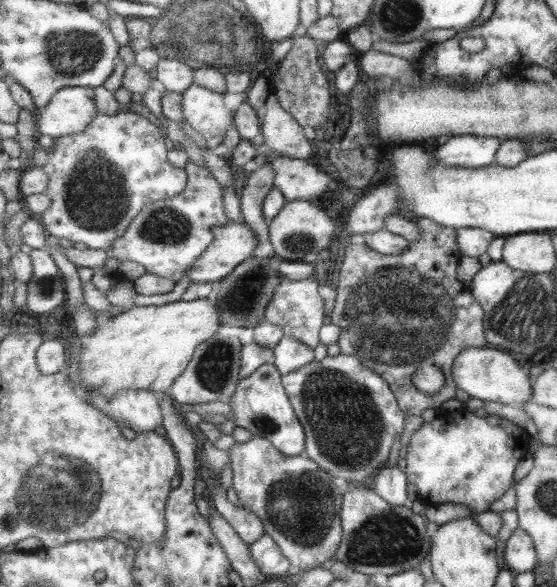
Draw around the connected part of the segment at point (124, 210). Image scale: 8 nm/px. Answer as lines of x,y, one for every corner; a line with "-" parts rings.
121,109
115,115
107,115
99,112
97,119
89,125
87,130
81,133
57,138
54,147
54,151
51,154
51,160
49,160
49,163
43,167
46,170
46,173
50,176
51,183
49,188
47,188
46,193
51,199
53,199
53,206
39,217
48,229
49,234
52,234
56,238
69,239
73,243
85,243
89,248
107,249
107,251
111,251
114,247
115,241
123,237
127,231
129,231
130,225
135,219
137,219
137,217
139,217
139,213
147,208
147,205
151,205
151,203
157,201
166,205
167,203
178,199
187,189
190,182
190,173
188,172
188,169
176,167
172,161
169,161
167,139
163,136
163,131
161,131
161,127
159,127
158,123
151,121
151,119
147,118
147,116
145,117
145,115
134,113
127,109

